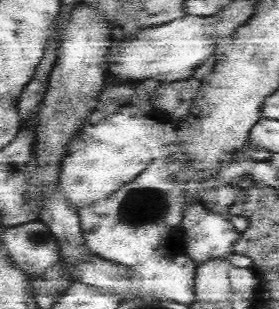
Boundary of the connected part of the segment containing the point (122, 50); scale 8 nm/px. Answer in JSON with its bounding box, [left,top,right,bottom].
[107,16,215,83]

